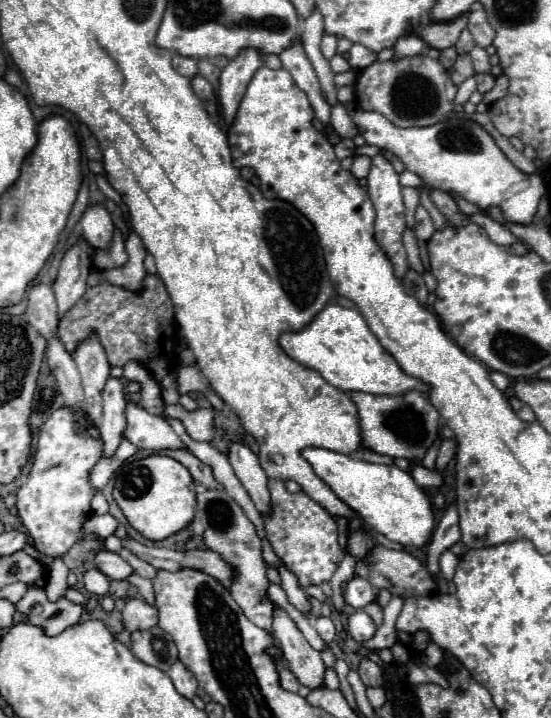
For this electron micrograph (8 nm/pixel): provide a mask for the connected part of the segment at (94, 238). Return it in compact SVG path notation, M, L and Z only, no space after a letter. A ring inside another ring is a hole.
M90 204L80 218L82 238L96 250L108 248L114 232L110 212L102 204Z

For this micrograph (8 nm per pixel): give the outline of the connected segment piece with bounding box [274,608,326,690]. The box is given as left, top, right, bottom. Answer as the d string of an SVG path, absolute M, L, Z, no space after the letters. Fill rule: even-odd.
M276 608L274 612L274 636L298 682L302 686L308 686L310 690L324 688L326 666L320 658L320 652L316 652L306 642L302 632L296 628L296 624L282 608Z

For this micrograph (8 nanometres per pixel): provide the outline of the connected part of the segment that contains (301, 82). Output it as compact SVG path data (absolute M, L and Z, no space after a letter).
M292 40L292 44L278 54L278 58L282 60L282 68L292 74L296 86L308 94L308 100L314 106L316 118L320 122L330 122L330 104L322 96L316 72L312 68L308 56L304 54L302 42L300 40Z

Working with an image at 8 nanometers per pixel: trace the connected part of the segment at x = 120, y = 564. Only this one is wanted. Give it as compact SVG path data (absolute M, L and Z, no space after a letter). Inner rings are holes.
M102 550L96 554L96 566L102 574L106 574L112 580L126 580L134 572L132 566L124 558L108 550Z

